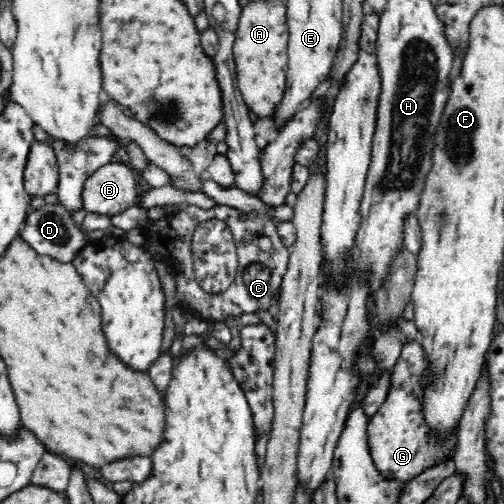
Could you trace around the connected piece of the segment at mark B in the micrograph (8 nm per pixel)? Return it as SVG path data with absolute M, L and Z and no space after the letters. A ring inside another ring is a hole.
M115 161L101 166L84 184L82 201L88 213L110 217L137 206L140 193L136 171L129 164Z

